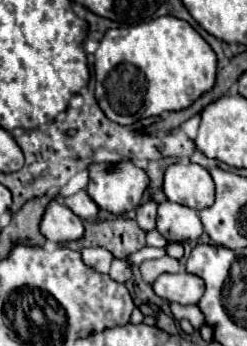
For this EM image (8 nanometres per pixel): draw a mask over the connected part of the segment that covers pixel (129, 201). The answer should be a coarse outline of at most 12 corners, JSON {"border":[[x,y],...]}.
{"border":[[131,161],[89,165],[87,193],[113,215],[137,209],[149,177]]}

